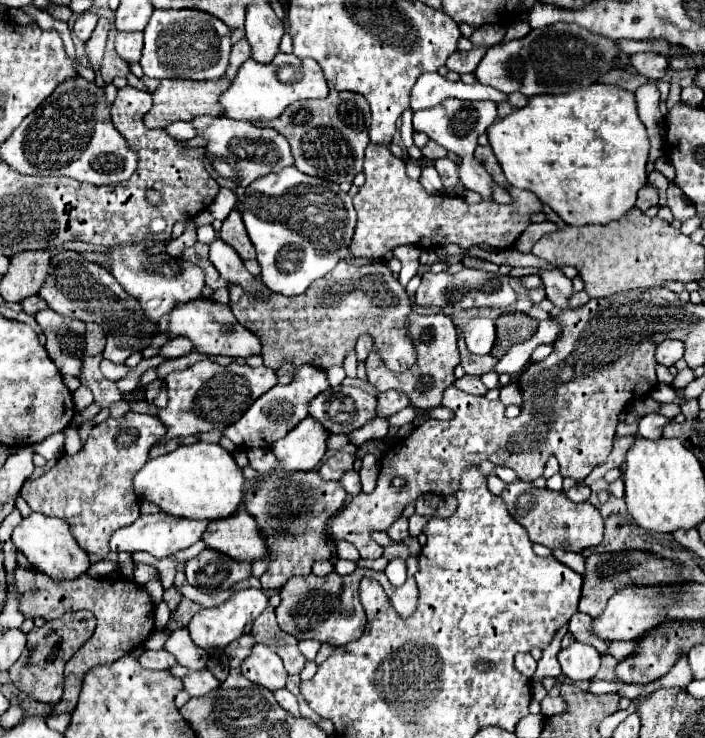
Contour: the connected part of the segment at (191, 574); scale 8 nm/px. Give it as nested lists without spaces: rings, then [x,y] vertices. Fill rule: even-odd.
[[[212,548],[202,550],[196,558],[186,562],[188,584],[210,594],[228,590],[234,584],[246,580],[250,574],[252,574],[252,564],[238,562]]]

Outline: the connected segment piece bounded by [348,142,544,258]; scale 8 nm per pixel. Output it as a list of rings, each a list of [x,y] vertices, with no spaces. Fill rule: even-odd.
[[[370,142],[366,146],[364,162],[366,182],[354,196],[354,208],[358,212],[356,230],[348,246],[354,258],[386,258],[396,246],[402,244],[458,244],[460,248],[470,246],[490,246],[508,248],[530,224],[530,216],[542,212],[542,200],[514,186],[508,186],[512,196],[510,204],[498,204],[494,200],[482,200],[470,204],[460,196],[448,194],[428,194],[420,182],[410,180],[404,170],[404,160],[396,158],[388,146]],[[438,232],[438,236],[434,236]]]

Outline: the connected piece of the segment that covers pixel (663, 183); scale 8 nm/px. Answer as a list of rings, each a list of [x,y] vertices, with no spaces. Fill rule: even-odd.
[[[654,169],[648,175],[648,183],[658,190],[659,207],[663,207],[664,204],[666,204],[666,191],[669,186],[668,179],[663,174]]]

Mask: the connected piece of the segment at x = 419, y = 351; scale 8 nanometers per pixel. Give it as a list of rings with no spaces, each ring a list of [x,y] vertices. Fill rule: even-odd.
[[[410,314],[408,316],[408,336],[412,338],[414,350],[416,350],[416,362],[404,370],[404,372],[392,372],[384,366],[384,360],[380,358],[380,354],[376,354],[376,350],[370,352],[370,356],[366,358],[366,372],[368,372],[368,382],[376,386],[378,392],[386,392],[386,390],[400,390],[404,394],[408,394],[408,400],[412,406],[426,410],[426,408],[434,408],[440,406],[442,400],[442,392],[454,384],[454,368],[460,364],[460,354],[458,354],[458,346],[456,346],[456,328],[452,324],[452,318],[446,314],[434,314],[434,316],[418,316],[418,314]]]

